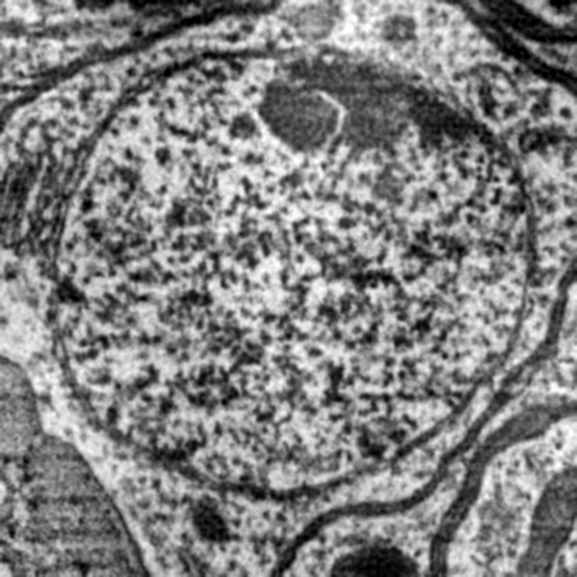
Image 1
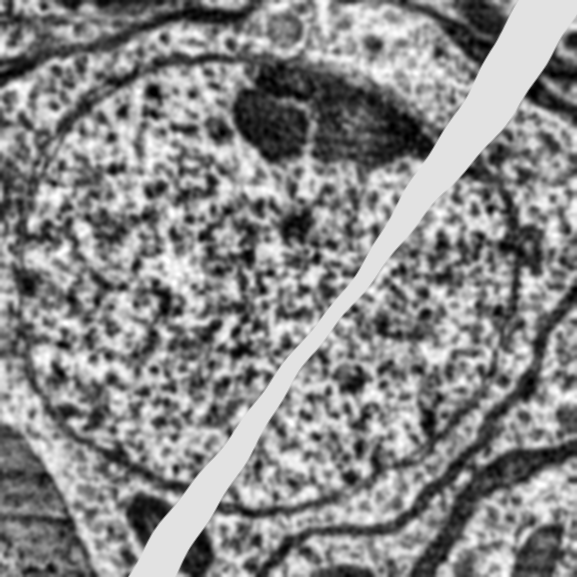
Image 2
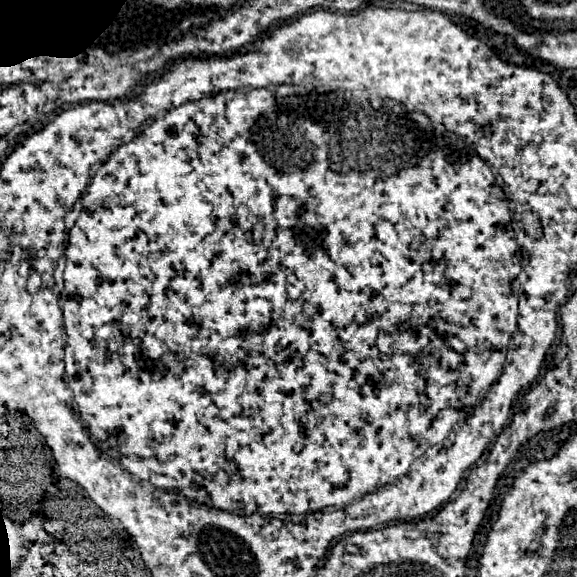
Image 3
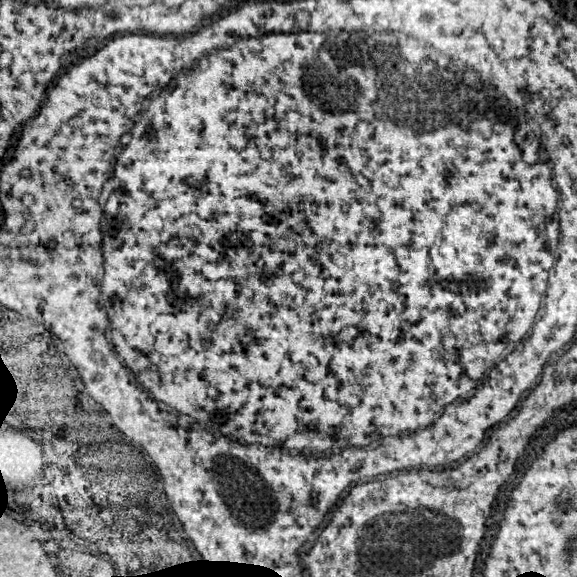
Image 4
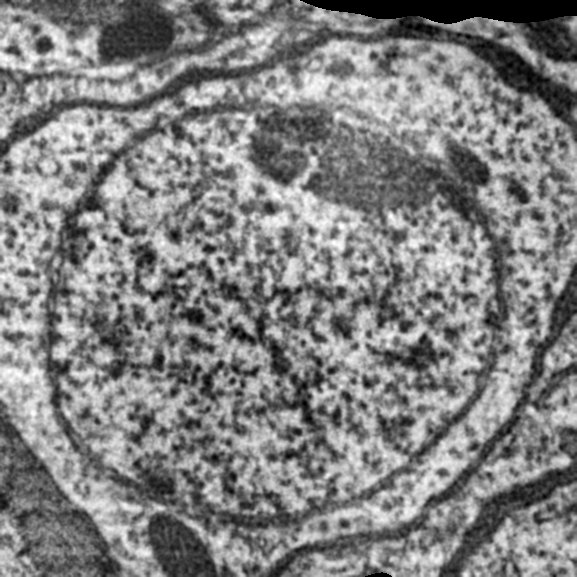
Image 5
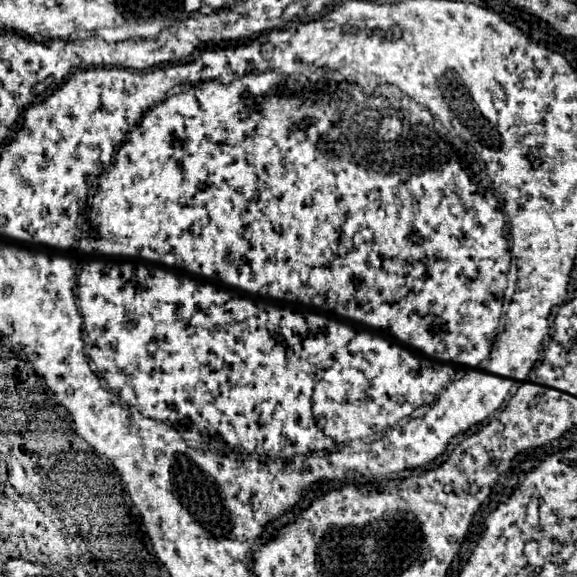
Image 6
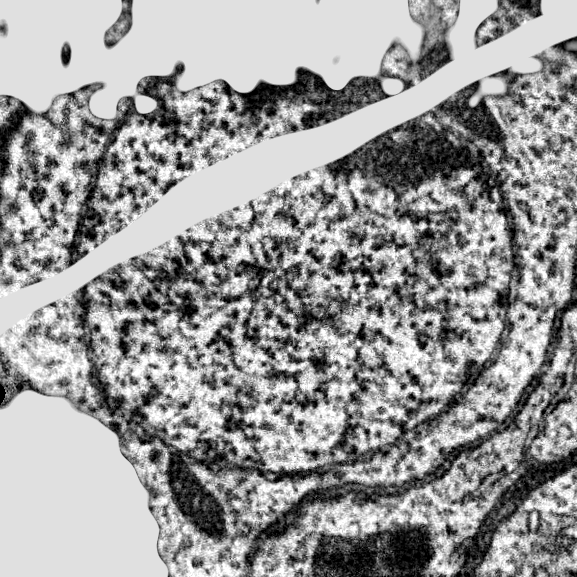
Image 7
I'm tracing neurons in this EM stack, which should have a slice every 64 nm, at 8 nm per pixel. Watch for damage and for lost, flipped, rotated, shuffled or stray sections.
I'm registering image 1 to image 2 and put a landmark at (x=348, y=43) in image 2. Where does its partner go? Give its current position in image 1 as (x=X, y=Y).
(x=376, y=33)

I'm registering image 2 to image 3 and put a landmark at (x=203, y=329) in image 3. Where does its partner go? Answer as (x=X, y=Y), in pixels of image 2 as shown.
(x=172, y=300)

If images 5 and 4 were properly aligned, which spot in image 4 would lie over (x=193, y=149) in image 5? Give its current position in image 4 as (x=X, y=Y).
(x=246, y=79)

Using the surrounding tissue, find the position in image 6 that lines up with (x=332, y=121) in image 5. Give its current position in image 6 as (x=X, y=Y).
(x=347, y=81)

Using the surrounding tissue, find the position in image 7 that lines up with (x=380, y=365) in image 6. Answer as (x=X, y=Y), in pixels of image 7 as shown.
(x=380, y=392)

